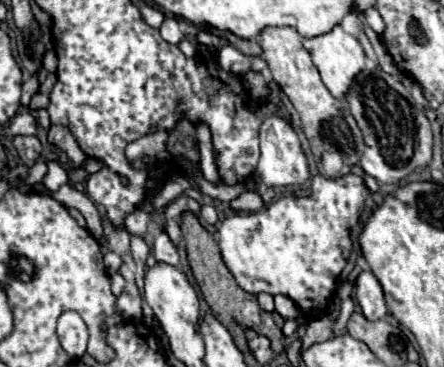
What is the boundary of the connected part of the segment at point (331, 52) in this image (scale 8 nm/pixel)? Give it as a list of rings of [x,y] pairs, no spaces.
[[[340,25],[334,27],[334,31],[314,37],[314,39],[304,39],[304,47],[306,51],[312,55],[312,63],[318,67],[320,77],[324,81],[324,85],[328,87],[328,91],[336,97],[336,99],[346,99],[350,85],[354,81],[354,77],[366,67],[366,55],[362,45],[358,43],[358,39],[354,39],[350,33],[346,33]]]

